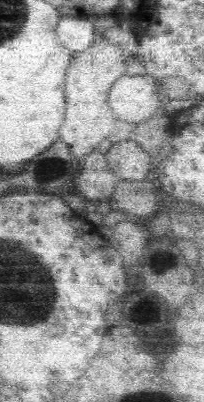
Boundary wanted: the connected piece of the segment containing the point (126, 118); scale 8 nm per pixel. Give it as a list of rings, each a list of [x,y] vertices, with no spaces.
[[[122,75],[107,94],[107,104],[120,126],[130,131],[142,125],[155,112],[164,109],[164,102],[148,76]]]

